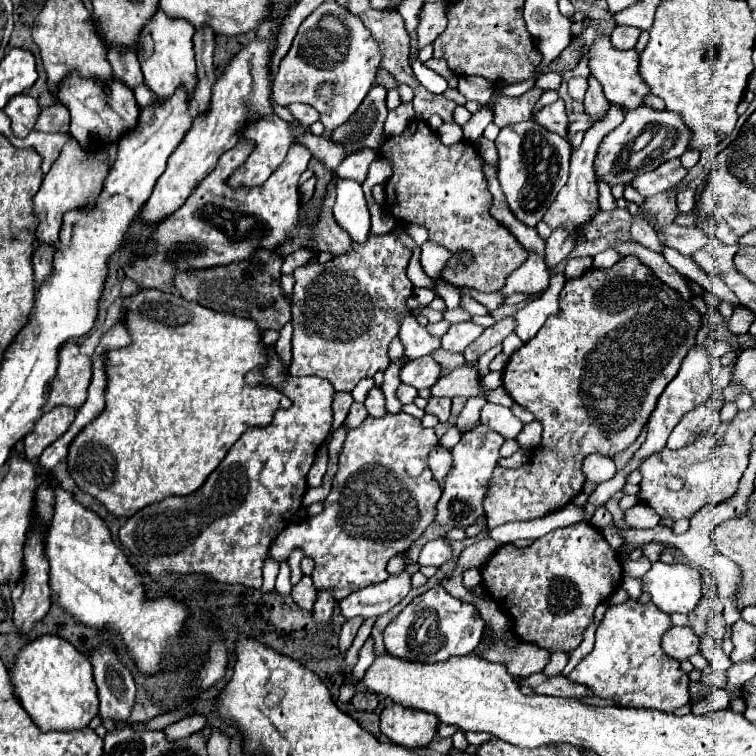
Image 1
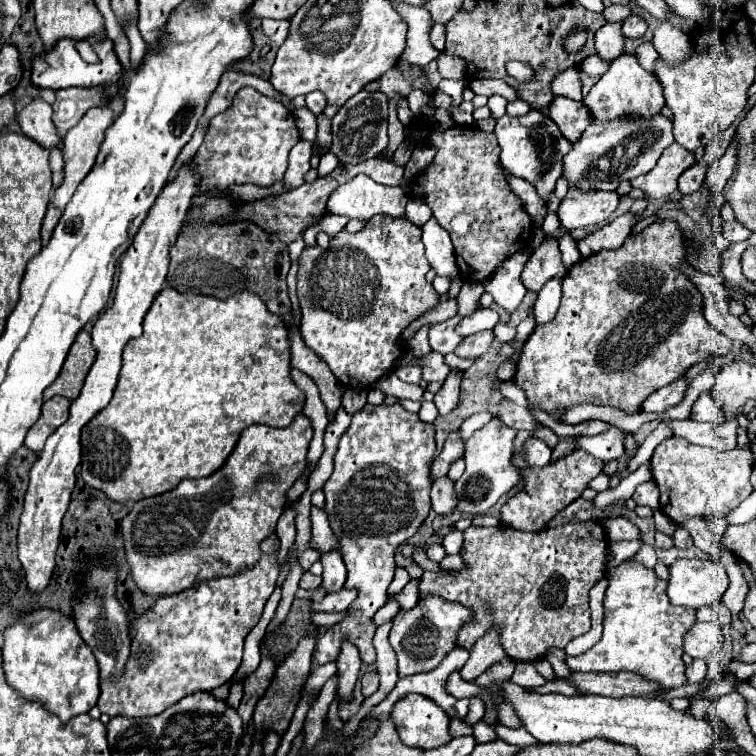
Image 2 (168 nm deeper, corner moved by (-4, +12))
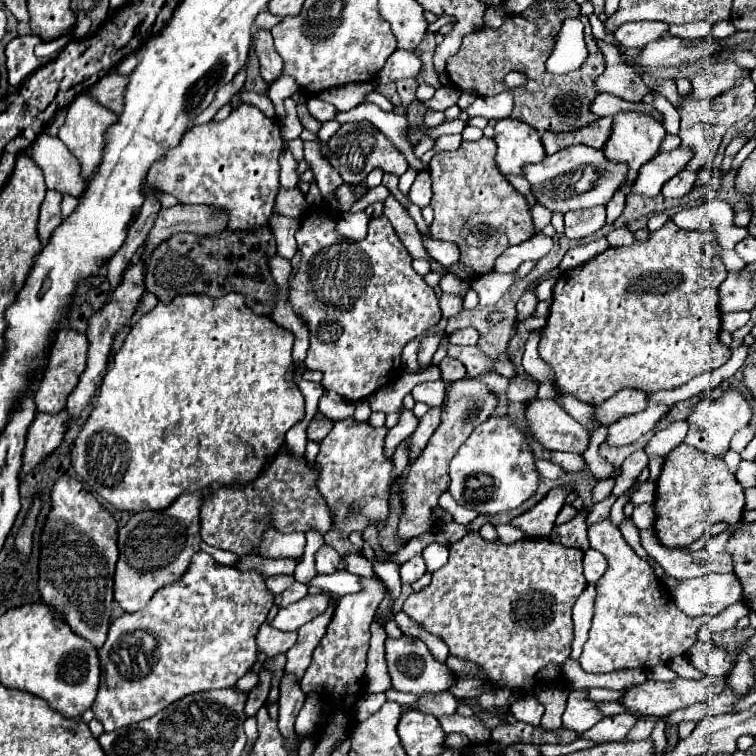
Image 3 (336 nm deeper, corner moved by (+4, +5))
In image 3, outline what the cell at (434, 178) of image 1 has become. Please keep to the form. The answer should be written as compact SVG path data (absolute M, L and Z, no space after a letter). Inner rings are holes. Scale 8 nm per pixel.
M478 139L478 141L462 141L456 151L444 151L432 157L430 161L430 175L432 175L432 207L434 207L434 223L430 225L432 239L452 241L460 249L460 261L472 267L478 275L486 275L494 271L494 261L512 245L520 245L522 241L530 239L534 231L530 205L526 197L520 195L504 175L500 175L496 167L496 143L494 139Z

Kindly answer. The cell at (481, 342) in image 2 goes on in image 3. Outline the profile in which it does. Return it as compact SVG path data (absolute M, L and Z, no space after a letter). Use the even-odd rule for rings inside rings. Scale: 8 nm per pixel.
M444 357L440 363L440 373L442 373L442 381L444 383L454 383L462 377L466 377L466 369L464 365L458 361L458 359L452 359L452 357Z

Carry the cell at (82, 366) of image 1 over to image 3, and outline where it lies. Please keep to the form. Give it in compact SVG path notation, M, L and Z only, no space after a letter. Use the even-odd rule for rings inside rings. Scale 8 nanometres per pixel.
M62 327L58 335L54 337L54 345L50 351L50 363L44 371L44 379L40 383L40 389L36 393L36 407L40 413L52 413L66 409L66 399L74 391L82 371L86 369L86 355L88 355L88 339L84 333L78 333L70 327Z

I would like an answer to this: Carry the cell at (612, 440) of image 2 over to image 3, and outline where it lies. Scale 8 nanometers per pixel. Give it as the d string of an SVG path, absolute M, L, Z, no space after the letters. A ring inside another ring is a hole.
M648 401L648 407L642 413L636 413L636 415L630 415L630 417L622 417L618 423L610 425L606 441L610 445L616 445L616 447L630 445L638 437L642 437L648 431L652 431L656 427L656 423L668 415L670 409L672 409L672 405Z

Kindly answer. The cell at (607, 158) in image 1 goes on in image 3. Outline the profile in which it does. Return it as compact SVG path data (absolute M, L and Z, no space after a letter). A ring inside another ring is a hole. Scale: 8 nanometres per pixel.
M574 145L542 159L540 163L524 167L524 177L532 187L536 203L544 205L550 211L566 213L588 209L594 205L606 205L622 185L626 177L626 167L608 163L602 151L596 151L586 145Z

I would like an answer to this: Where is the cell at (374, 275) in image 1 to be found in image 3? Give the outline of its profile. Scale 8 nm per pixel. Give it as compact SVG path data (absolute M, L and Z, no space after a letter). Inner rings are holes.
M324 203L312 207L302 217L300 229L296 231L298 251L290 261L290 303L310 329L306 367L324 373L322 385L326 391L334 391L350 401L362 401L402 373L402 349L408 341L434 327L442 313L434 289L412 269L412 257L396 237L388 219L370 219L368 235L362 241L342 237L336 231L336 223L338 215L326 209Z

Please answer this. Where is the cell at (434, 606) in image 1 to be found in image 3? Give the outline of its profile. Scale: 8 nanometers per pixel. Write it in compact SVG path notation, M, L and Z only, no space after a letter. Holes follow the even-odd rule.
M402 635L400 639L386 639L386 663L388 663L388 673L392 677L392 685L398 691L404 693L440 693L448 691L450 685L454 683L454 675L450 673L448 667L436 667L436 659L430 655L426 643Z

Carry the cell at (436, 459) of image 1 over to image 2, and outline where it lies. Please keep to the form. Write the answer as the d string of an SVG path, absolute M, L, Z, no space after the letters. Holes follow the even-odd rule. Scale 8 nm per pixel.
M442 476L440 480L434 480L432 486L432 510L436 514L446 514L456 508L456 496L454 496L454 482L448 480L448 476Z

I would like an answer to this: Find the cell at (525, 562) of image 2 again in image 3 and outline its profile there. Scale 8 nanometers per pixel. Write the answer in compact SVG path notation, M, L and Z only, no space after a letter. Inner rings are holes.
M478 533L464 535L450 545L448 563L432 573L430 585L404 601L404 613L418 621L426 631L442 637L450 647L450 655L478 665L478 679L484 679L502 691L512 691L522 699L542 685L538 673L546 665L554 663L556 669L562 671L562 665L570 655L574 635L572 605L586 587L582 557L584 553L580 549L570 549L548 539L522 539L514 545L504 545L500 541L488 543Z

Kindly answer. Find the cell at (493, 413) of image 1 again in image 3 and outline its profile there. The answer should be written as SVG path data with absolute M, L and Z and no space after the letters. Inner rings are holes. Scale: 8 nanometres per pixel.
M554 399L534 401L526 413L532 435L550 451L570 451L582 455L590 435Z

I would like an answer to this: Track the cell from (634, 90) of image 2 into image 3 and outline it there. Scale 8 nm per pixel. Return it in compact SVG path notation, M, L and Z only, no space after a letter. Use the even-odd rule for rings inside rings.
M618 113L614 115L614 127L608 143L604 145L604 155L608 157L610 163L626 163L628 165L628 175L624 179L624 185L630 187L636 181L636 175L644 163L648 163L658 151L660 145L666 137L666 129L660 121L652 119L650 115L640 115L640 113Z

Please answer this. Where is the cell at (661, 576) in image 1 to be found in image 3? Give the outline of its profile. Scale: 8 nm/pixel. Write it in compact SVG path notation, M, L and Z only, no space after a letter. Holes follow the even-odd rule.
M708 573L696 579L684 579L672 591L672 601L688 617L714 617L736 601L742 601L742 587L734 573Z

